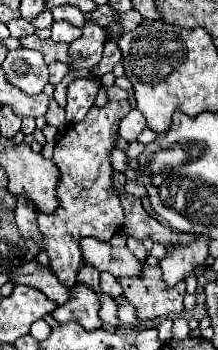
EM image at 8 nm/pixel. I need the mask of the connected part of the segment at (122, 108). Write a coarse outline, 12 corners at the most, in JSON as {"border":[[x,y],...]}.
{"border":[[129,99],[93,107],[57,141],[59,209],[37,213],[55,277],[71,287],[81,237],[123,225],[109,153]]}

